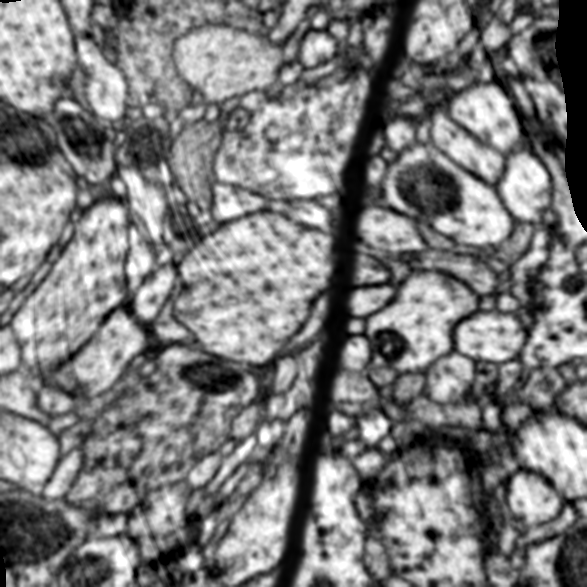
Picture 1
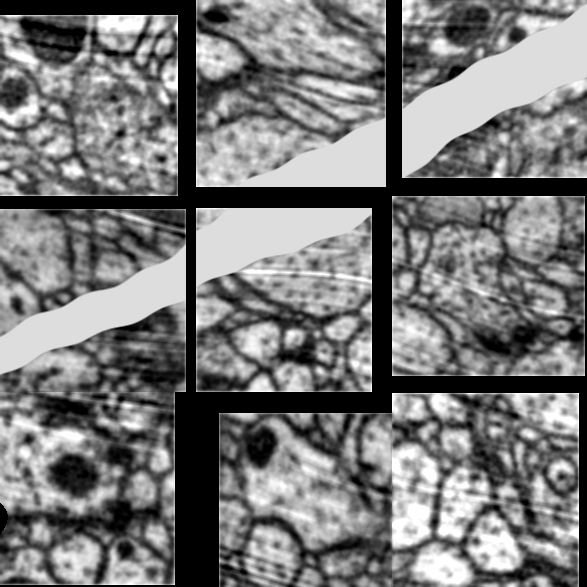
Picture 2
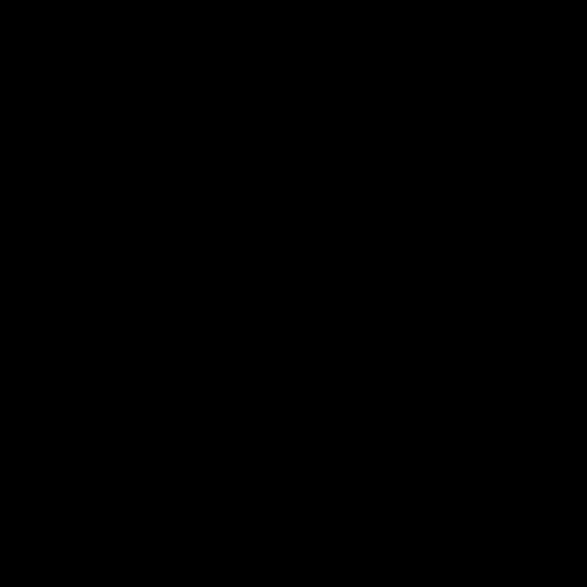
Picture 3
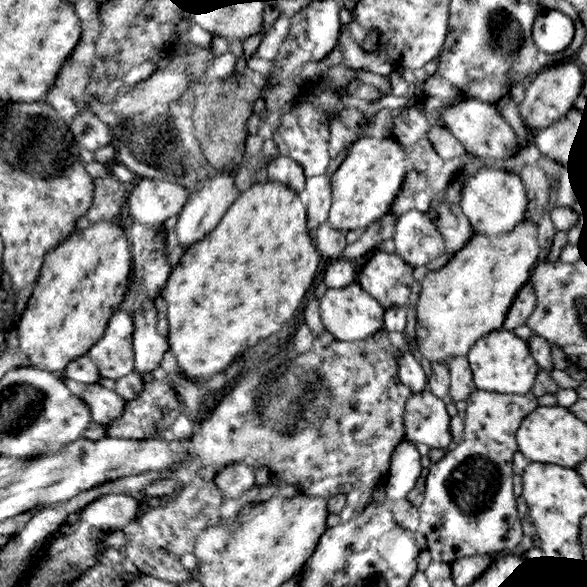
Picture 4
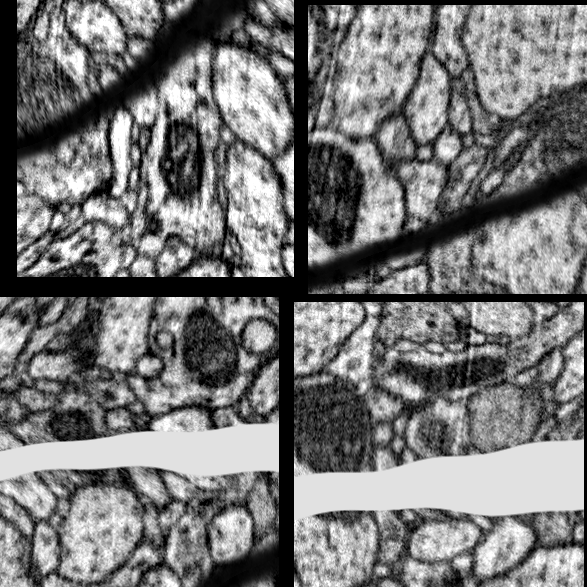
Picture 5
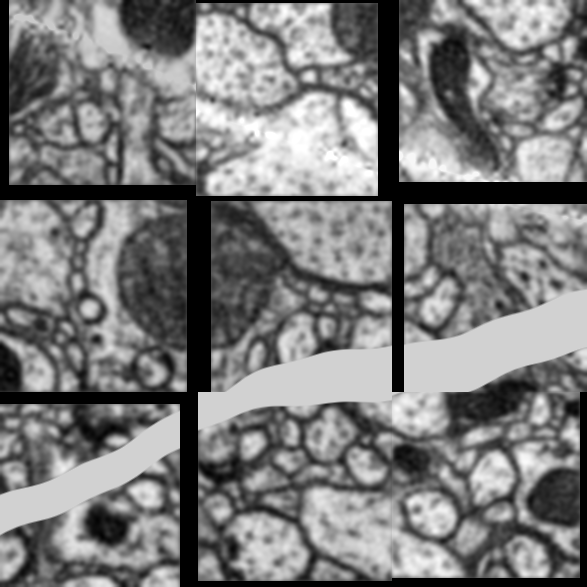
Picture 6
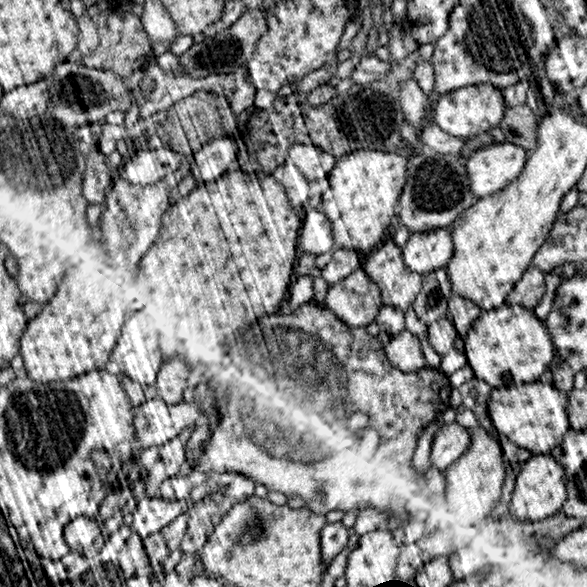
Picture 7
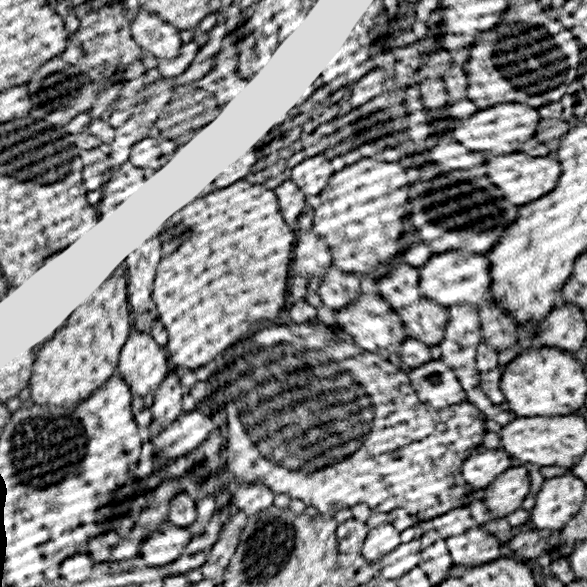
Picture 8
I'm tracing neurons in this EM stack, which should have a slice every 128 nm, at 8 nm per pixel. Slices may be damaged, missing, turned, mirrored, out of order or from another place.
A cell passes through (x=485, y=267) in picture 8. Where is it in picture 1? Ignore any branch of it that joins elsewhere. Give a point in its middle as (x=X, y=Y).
(x=388, y=229)

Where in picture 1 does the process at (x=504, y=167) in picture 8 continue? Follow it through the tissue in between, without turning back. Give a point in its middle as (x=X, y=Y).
(x=469, y=213)

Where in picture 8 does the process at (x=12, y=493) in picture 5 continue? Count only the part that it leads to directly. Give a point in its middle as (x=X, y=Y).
(x=312, y=175)

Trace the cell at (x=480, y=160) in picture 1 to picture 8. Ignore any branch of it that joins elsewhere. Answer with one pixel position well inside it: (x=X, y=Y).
(x=499, y=129)

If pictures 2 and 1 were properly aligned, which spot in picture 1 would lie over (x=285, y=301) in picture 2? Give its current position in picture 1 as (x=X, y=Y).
(x=314, y=300)

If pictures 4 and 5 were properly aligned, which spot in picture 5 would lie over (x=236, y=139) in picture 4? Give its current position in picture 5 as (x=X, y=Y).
(x=521, y=437)

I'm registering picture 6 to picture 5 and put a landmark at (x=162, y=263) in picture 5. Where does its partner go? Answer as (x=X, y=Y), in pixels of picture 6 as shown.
(x=2, y=464)

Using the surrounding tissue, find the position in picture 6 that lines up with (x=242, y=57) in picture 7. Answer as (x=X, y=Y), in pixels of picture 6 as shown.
(x=526, y=232)

